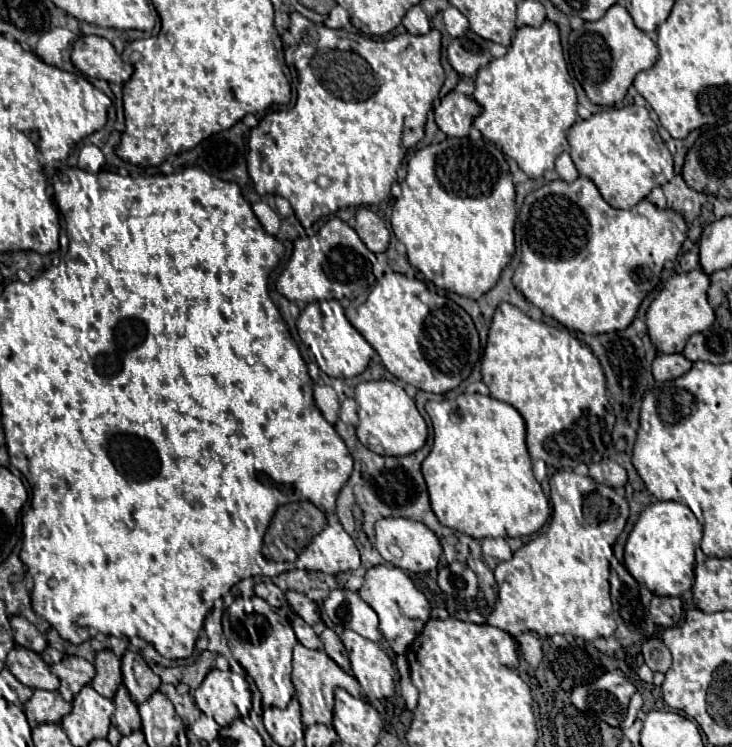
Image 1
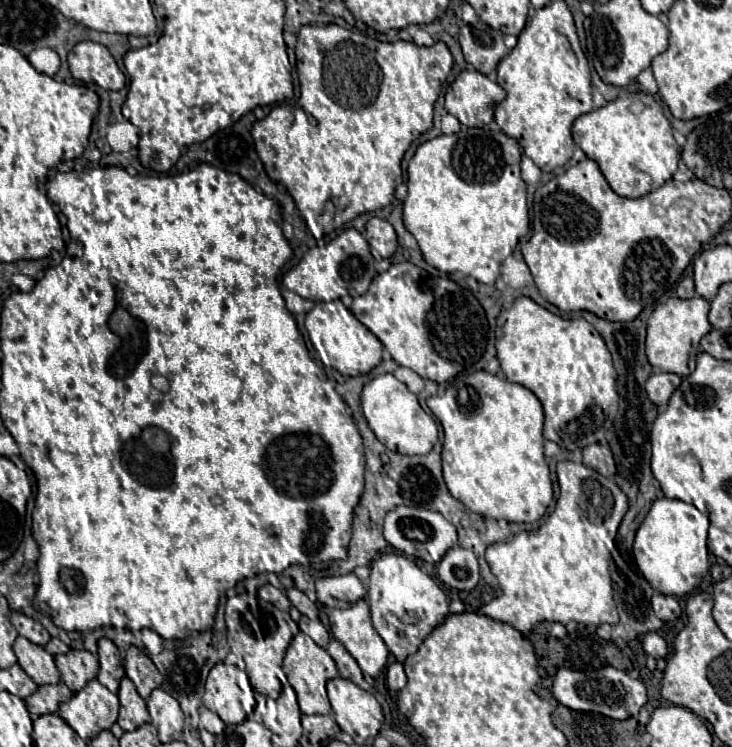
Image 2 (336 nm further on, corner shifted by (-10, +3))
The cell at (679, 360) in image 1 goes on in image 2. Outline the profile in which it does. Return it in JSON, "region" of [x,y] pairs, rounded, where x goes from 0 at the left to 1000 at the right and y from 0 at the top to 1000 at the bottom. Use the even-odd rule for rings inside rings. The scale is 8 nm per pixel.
{"region":[[[892,499],[887,507],[884,507],[884,531],[898,542],[898,545],[906,545],[914,539],[919,523],[928,518],[930,513],[930,505],[922,502],[922,499]]]}

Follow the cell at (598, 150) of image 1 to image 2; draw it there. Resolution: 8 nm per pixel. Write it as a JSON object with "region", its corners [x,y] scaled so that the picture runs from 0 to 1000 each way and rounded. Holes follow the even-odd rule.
{"region":[[[878,122],[843,130],[827,143],[788,157],[783,189],[818,221],[835,253],[848,264],[867,266],[900,253],[919,237],[928,218],[928,194],[919,186],[917,165],[903,141]]]}

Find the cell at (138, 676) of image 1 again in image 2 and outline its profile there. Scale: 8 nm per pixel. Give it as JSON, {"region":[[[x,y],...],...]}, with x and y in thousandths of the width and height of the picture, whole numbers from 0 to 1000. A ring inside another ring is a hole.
{"region":[[[187,866],[173,869],[168,890],[171,890],[173,906],[184,914],[184,920],[195,936],[201,936],[206,930],[206,925],[223,914],[223,904],[214,898],[209,885]]]}

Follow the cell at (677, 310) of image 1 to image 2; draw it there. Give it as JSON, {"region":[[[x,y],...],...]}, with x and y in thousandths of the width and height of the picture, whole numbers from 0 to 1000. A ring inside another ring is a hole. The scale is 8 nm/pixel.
{"region":[[[917,398],[906,408],[900,408],[887,430],[884,430],[884,459],[881,459],[881,473],[884,483],[889,491],[906,499],[922,499],[930,505],[944,502],[947,481],[955,467],[955,456],[960,448],[971,443],[971,435],[966,430],[969,419],[969,403],[960,398],[947,398],[947,400],[928,400]]]}

